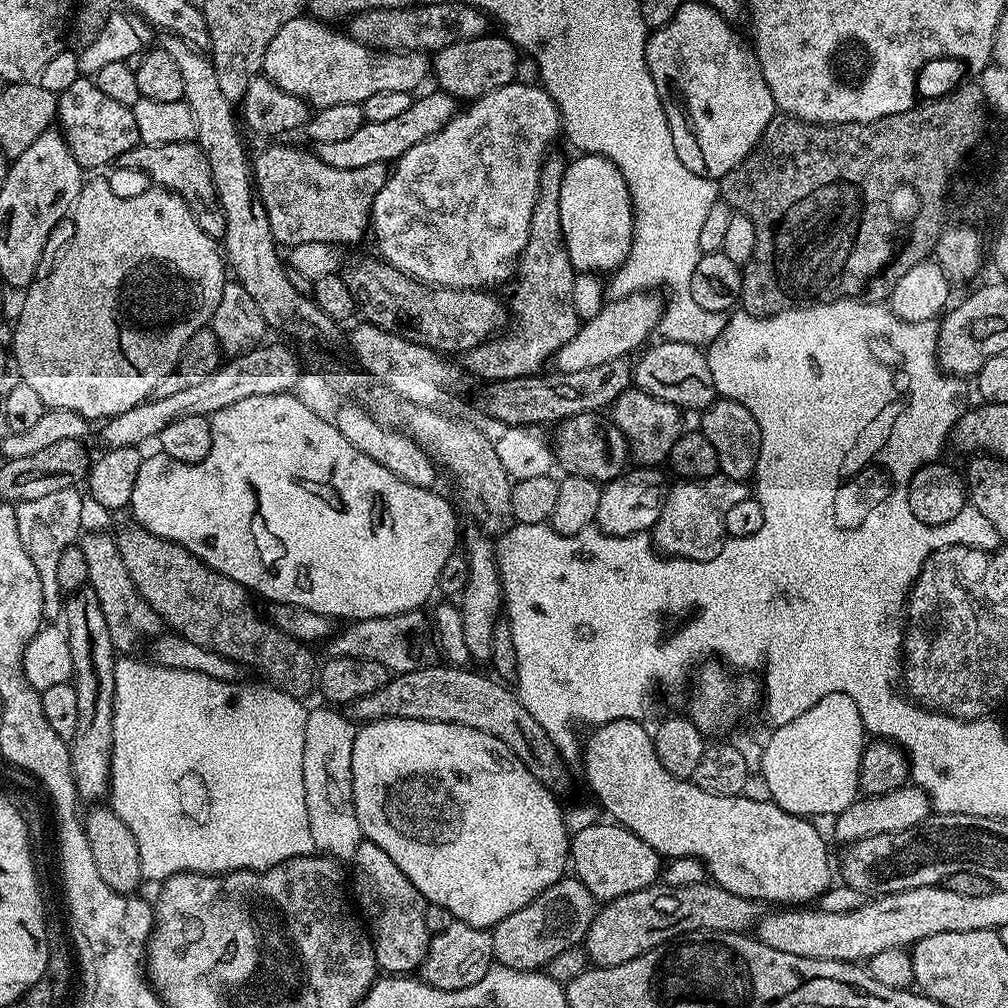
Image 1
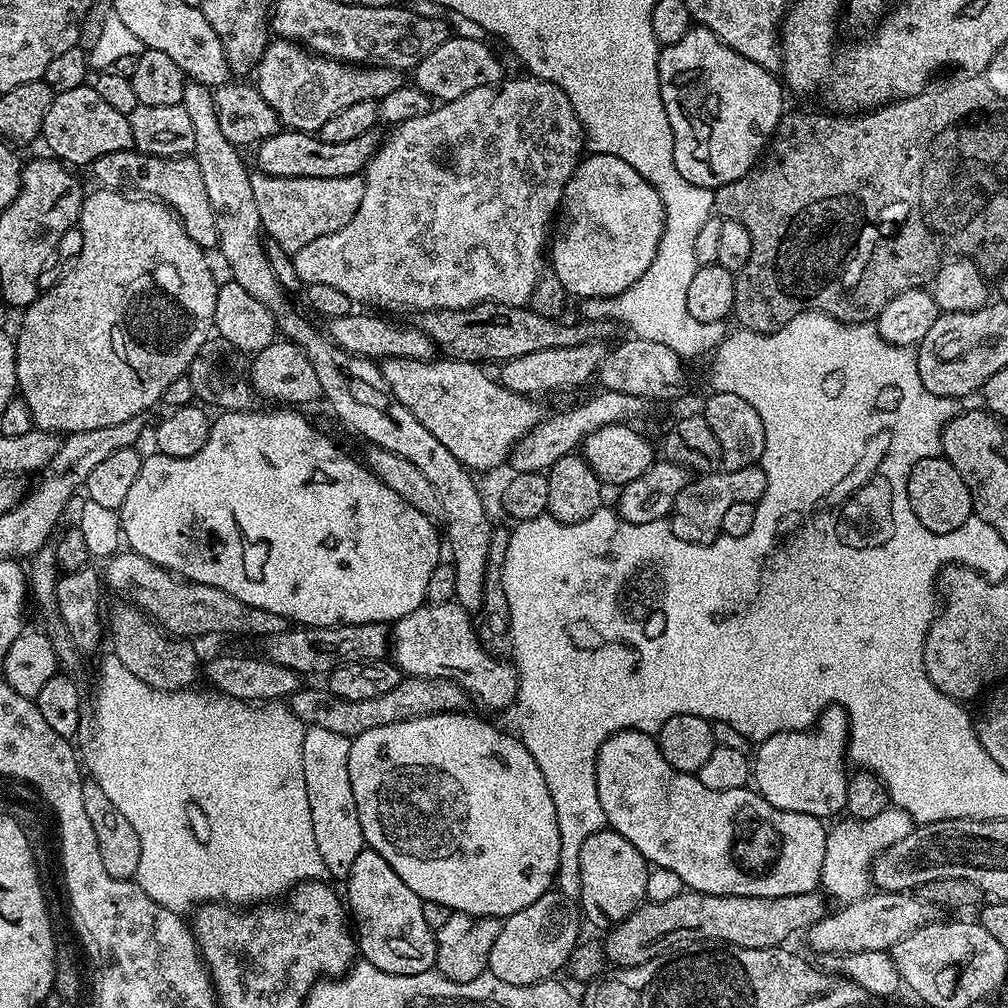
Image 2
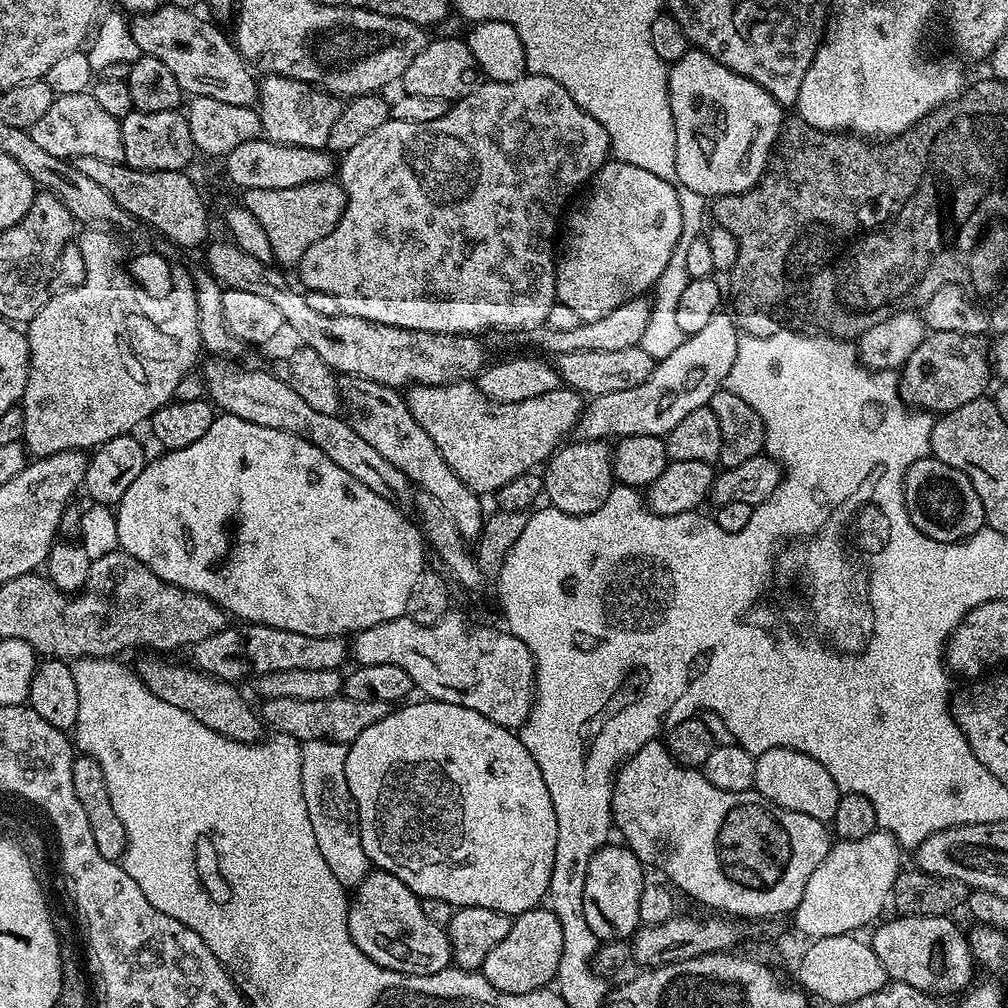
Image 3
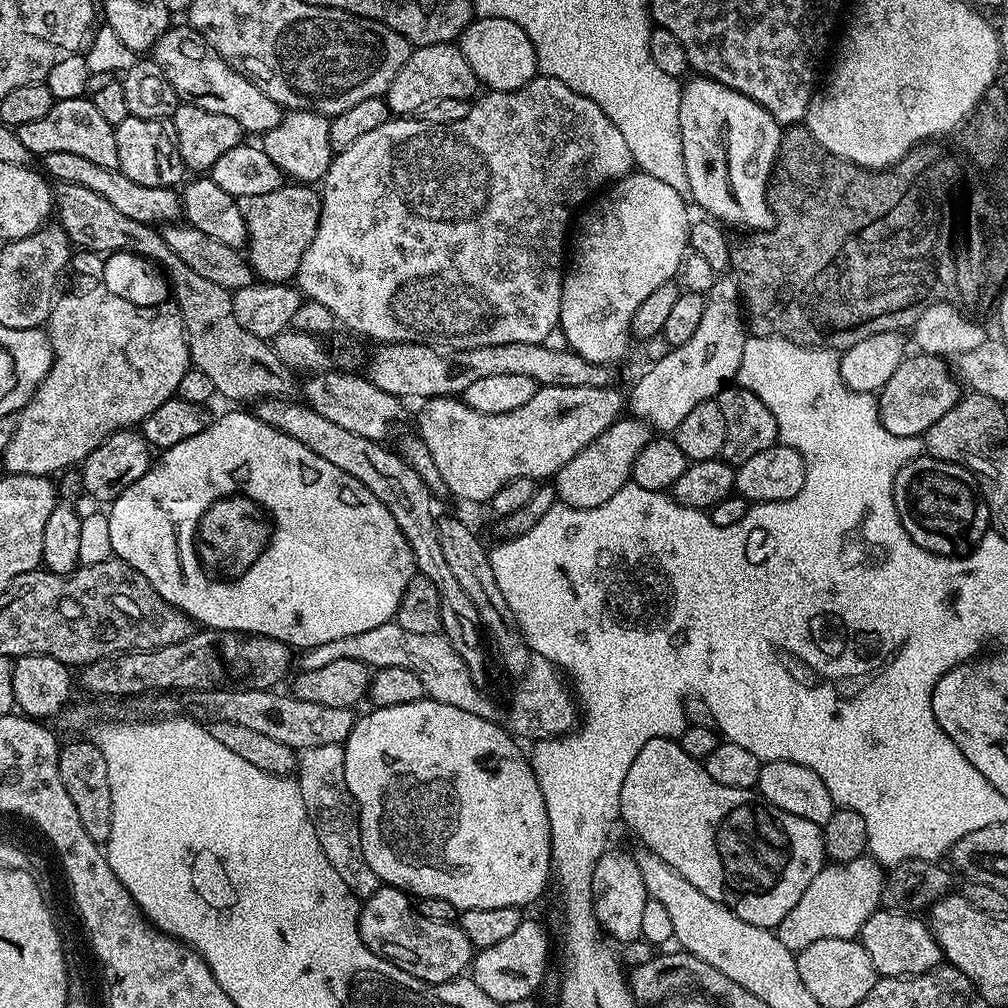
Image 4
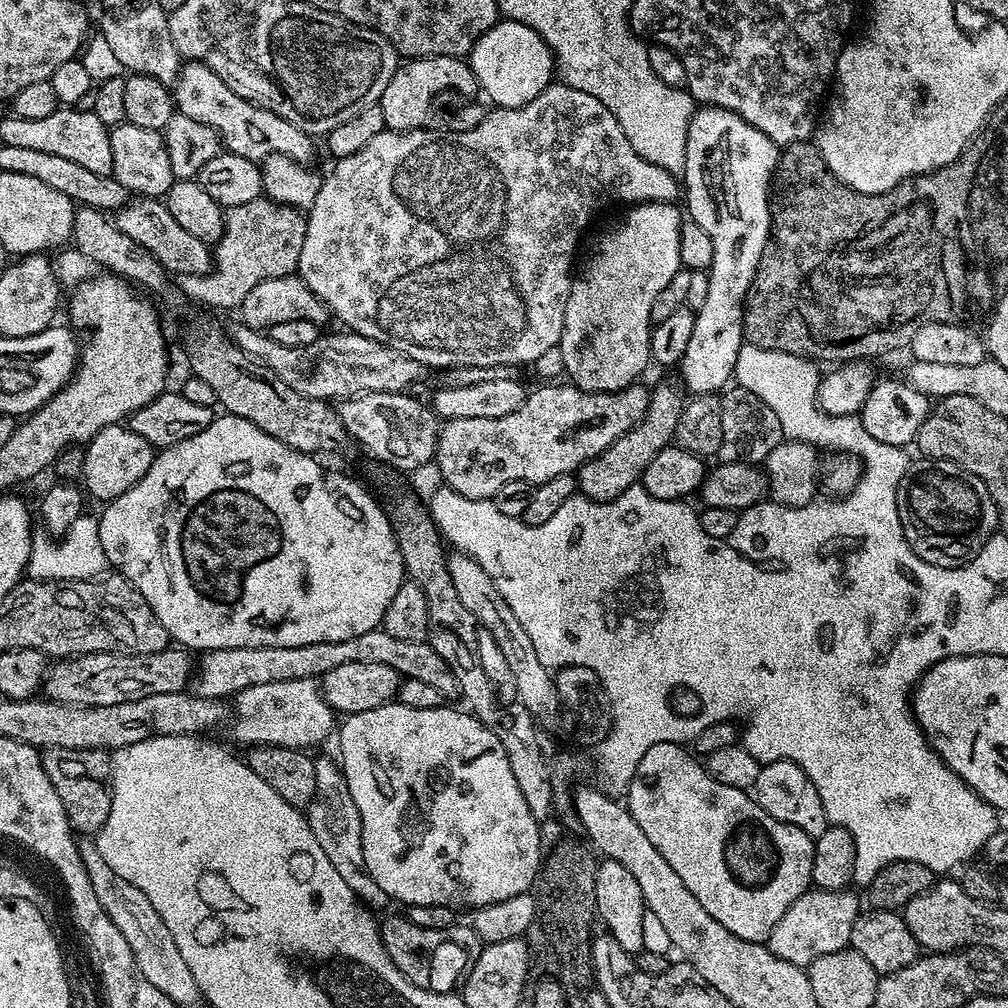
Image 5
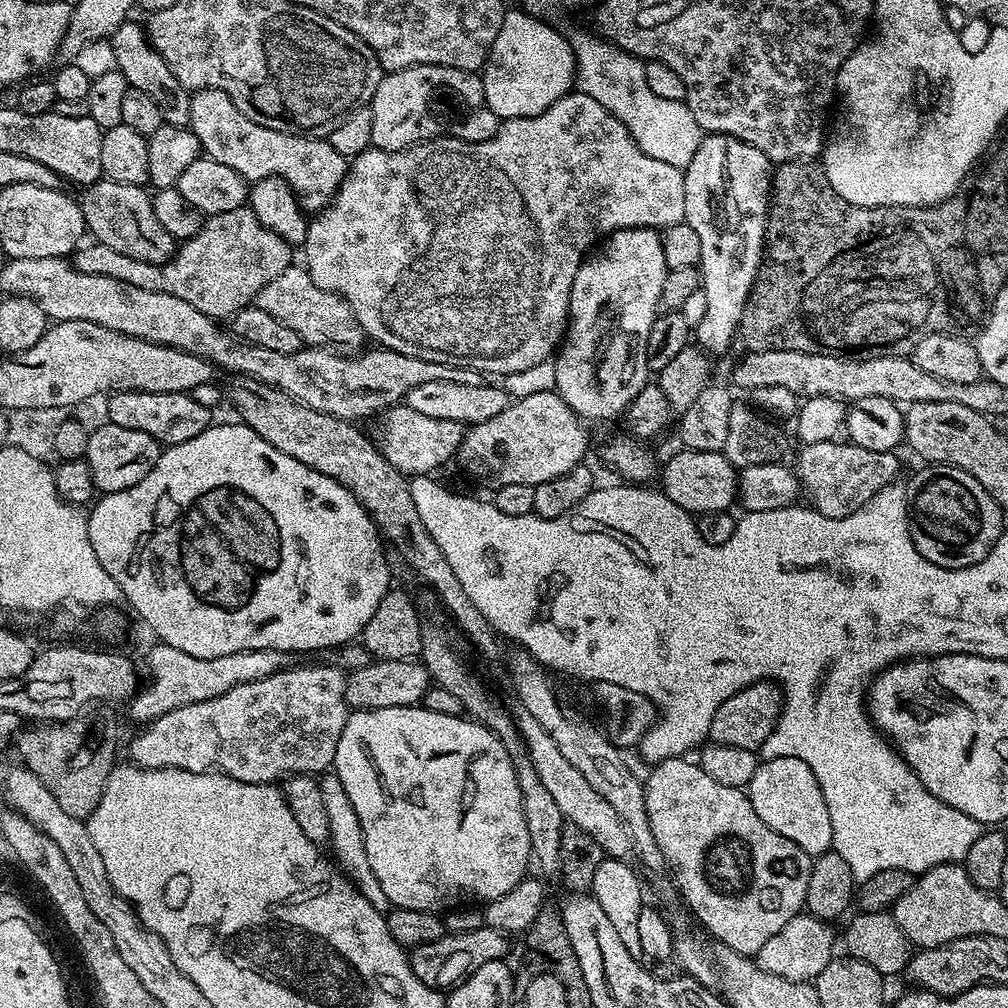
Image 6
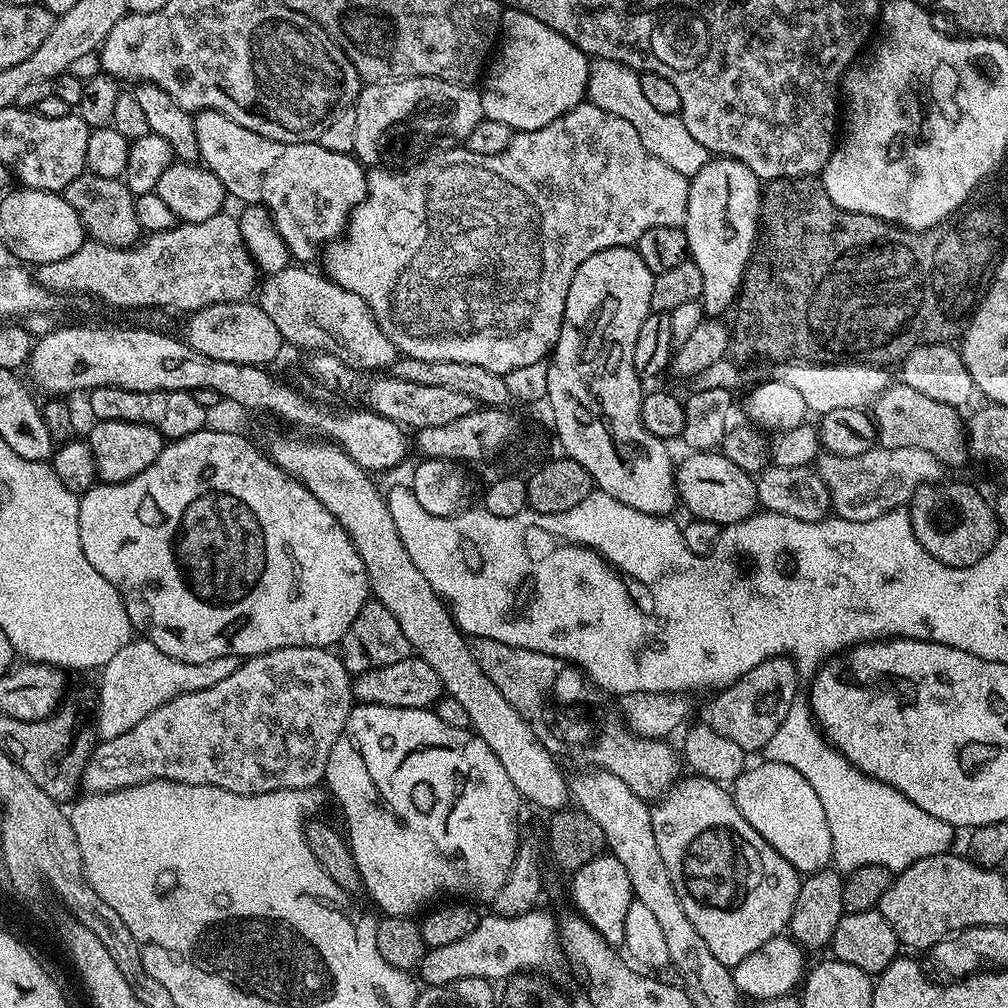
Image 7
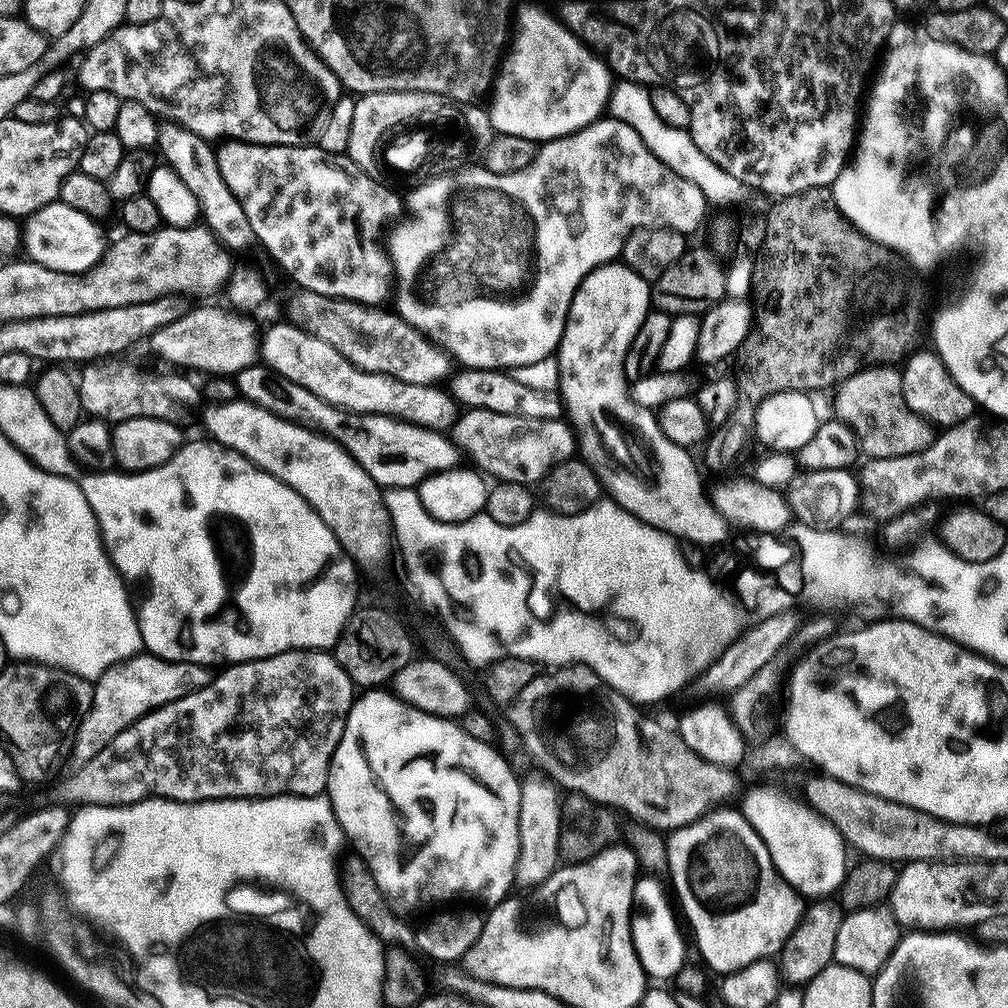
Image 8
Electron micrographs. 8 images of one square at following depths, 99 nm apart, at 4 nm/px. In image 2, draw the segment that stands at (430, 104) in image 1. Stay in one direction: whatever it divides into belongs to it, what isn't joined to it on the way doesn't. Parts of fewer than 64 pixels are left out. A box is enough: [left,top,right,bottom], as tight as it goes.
[255,130,382,178]

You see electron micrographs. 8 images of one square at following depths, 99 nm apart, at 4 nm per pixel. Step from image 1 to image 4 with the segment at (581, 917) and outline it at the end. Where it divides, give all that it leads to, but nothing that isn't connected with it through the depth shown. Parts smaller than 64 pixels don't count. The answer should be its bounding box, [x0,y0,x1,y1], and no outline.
[470,919,548,1006]

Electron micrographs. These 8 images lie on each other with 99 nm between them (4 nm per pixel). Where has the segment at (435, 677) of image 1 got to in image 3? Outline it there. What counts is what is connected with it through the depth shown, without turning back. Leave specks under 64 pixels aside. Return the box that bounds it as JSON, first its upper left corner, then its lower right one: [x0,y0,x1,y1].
[262,695,390,744]

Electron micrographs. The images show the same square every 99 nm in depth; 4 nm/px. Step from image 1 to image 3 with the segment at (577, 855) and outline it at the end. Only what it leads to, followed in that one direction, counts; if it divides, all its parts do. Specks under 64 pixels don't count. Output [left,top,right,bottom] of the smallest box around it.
[582,843,646,941]

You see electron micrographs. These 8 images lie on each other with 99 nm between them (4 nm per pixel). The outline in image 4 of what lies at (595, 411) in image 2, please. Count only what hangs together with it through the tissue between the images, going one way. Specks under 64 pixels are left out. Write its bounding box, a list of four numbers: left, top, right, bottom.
[626,279,746,433]

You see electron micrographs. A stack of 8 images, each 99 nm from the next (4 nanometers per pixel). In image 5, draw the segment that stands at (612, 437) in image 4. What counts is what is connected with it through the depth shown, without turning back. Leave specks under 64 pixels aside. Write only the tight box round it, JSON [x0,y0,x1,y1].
[575,384,686,502]

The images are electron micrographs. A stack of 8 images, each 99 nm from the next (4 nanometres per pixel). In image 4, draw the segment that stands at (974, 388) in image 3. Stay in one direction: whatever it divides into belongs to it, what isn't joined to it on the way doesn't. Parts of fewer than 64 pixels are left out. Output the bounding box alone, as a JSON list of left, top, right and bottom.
[878,355,962,437]

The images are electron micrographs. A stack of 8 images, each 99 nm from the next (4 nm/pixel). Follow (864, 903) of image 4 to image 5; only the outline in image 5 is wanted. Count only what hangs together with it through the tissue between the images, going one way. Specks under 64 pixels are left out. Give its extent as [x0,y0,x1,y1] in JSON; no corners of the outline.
[767,888,862,969]

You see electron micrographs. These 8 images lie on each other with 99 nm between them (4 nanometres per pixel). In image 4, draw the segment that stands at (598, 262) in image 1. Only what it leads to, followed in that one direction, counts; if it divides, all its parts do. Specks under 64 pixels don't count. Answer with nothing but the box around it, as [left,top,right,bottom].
[559,170,690,366]

